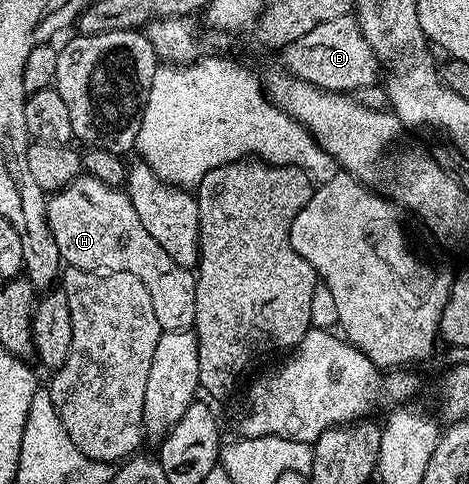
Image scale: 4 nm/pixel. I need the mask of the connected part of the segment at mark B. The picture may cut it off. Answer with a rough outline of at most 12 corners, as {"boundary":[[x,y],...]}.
{"boundary":[[358,21],[317,24],[282,47],[282,69],[347,94],[381,71]]}

